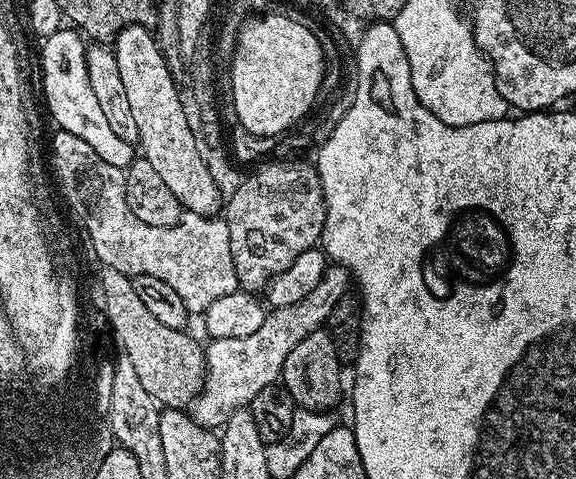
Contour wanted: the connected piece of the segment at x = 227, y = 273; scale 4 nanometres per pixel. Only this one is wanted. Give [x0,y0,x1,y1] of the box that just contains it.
[50,136,240,315]

